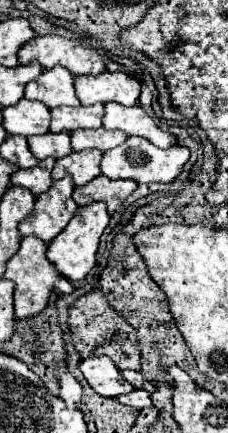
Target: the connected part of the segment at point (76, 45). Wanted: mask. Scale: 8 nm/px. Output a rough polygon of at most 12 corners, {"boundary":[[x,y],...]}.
{"boundary":[[58,35],[20,47],[22,65],[62,65],[72,75],[106,69],[94,47]]}

